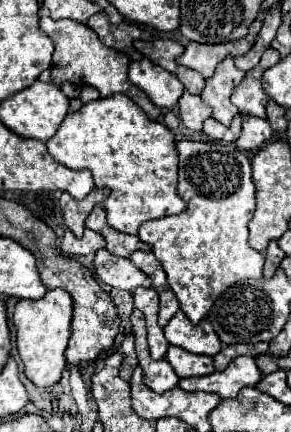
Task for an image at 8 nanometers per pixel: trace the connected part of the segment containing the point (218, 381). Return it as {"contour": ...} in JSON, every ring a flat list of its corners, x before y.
{"contour":[[236,357,224,371,214,371,196,379,180,379,178,387,182,391,210,391,222,399,234,399,242,387,256,385,260,377,262,373,252,357]]}

